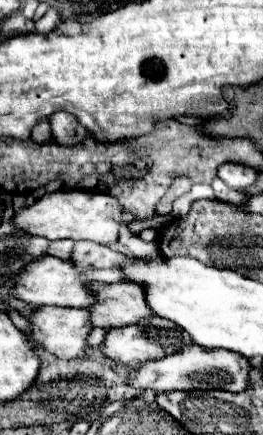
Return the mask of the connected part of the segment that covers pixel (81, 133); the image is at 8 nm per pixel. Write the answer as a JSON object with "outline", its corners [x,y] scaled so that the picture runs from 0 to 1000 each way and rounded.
{"outline":[[[221,257],[221,262],[190,262],[190,290],[198,290],[198,308],[205,317],[236,331],[236,336],[281,336],[297,326],[312,326],[327,317],[327,294],[297,280],[297,271],[281,271],[274,262],[251,257]]]}

